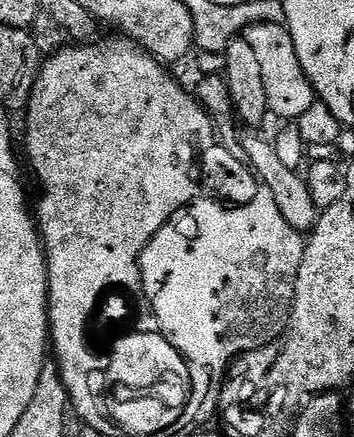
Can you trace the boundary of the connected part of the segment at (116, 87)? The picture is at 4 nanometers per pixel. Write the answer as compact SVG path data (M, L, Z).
M117 36L118 38L106 38L103 42L99 40L91 40L85 44L75 44L73 46L65 46L62 50L58 50L55 54L49 55L41 63L38 79L36 84L32 88L30 93L30 103L26 105L24 111L24 117L26 117L26 154L30 157L30 166L34 169L34 174L38 177L38 182L42 185L42 199L38 202L38 210L36 206L36 221L38 223L38 229L42 235L42 245L46 247L46 265L50 272L50 340L52 343L52 350L60 350L61 366L64 368L64 376L66 376L66 382L68 382L68 388L66 389L67 397L73 405L82 405L88 397L88 375L95 374L100 366L99 361L95 361L95 358L91 357L90 350L86 349L86 342L84 342L84 326L86 326L86 317L90 314L90 307L94 305L94 300L98 297L99 291L103 290L103 287L110 286L111 283L124 283L128 282L128 285L132 286L137 281L137 270L135 269L134 260L137 257L138 250L141 250L142 245L151 241L156 236L156 232L160 232L160 228L164 228L164 224L168 224L168 220L175 214L177 210L184 210L188 204L188 199L194 195L194 186L196 185L196 179L198 173L194 171L194 140L196 135L200 132L208 132L208 128L212 124L212 118L210 114L169 74L167 67L163 65L159 59L155 58L149 50L141 45L138 41L127 37Z

